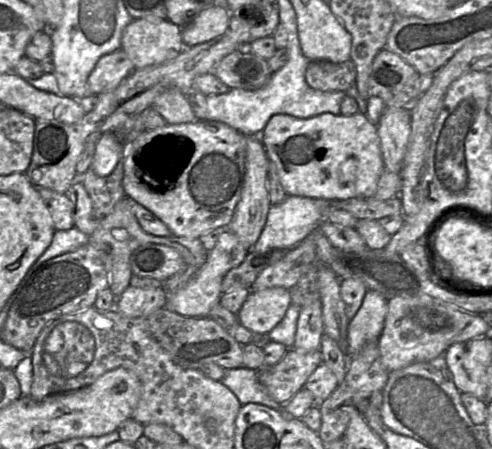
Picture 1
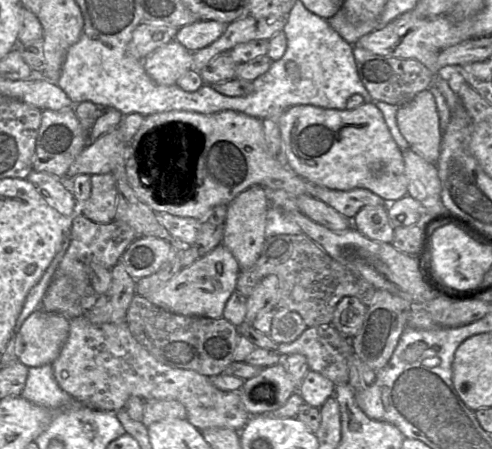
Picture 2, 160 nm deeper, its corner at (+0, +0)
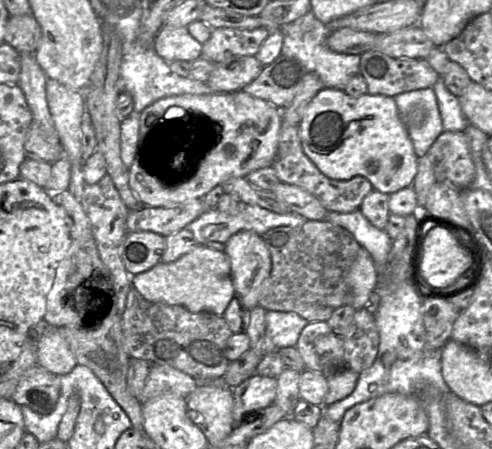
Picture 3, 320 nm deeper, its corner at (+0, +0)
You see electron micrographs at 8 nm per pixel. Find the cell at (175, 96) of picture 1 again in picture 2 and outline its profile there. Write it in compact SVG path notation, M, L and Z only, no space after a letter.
M177 40L156 49L144 60L144 68L158 85L177 85L178 79L191 70L192 52Z

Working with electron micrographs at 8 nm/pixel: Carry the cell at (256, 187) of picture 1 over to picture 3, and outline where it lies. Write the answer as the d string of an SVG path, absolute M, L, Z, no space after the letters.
M240 231L225 243L230 261L235 295L247 310L258 305L260 287L271 273L270 253L261 236L252 231Z

